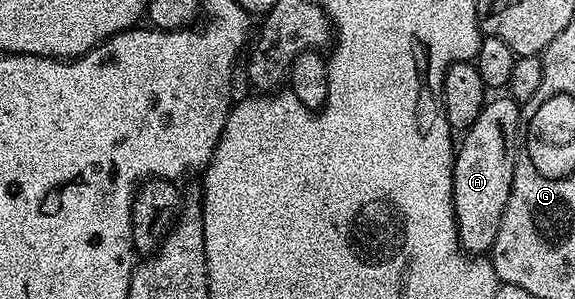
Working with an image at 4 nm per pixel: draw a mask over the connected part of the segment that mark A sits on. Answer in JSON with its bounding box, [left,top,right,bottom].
[453,97,523,253]

